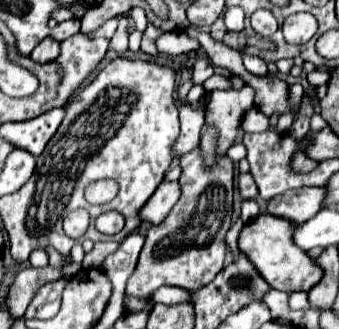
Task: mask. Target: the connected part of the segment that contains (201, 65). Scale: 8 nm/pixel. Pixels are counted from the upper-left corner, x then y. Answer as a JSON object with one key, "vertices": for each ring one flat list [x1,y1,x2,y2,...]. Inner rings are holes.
{"vertices":[[199,57,193,65,192,81,193,84,203,84,215,73,214,67,207,58]]}

